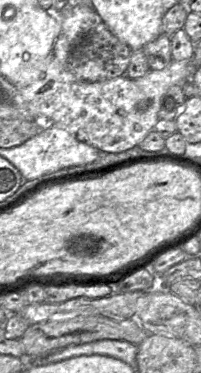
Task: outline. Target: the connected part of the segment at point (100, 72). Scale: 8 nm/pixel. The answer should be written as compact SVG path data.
M99 22L73 48L67 68L79 81L102 82L125 75L132 50L122 43L103 23Z

